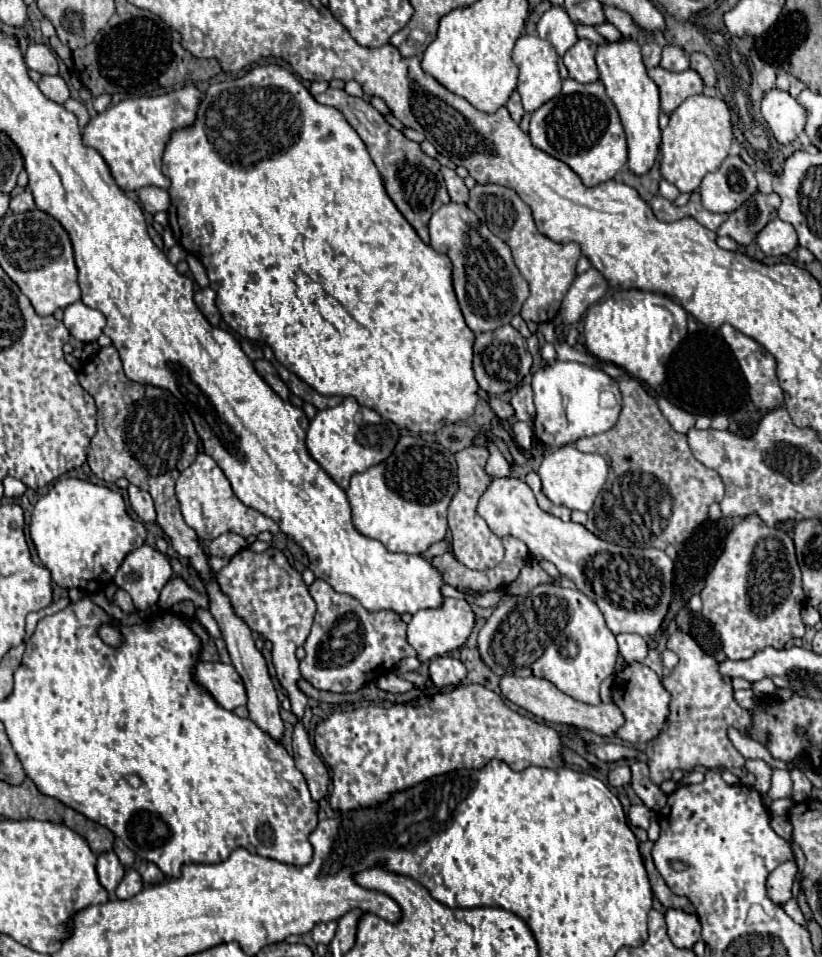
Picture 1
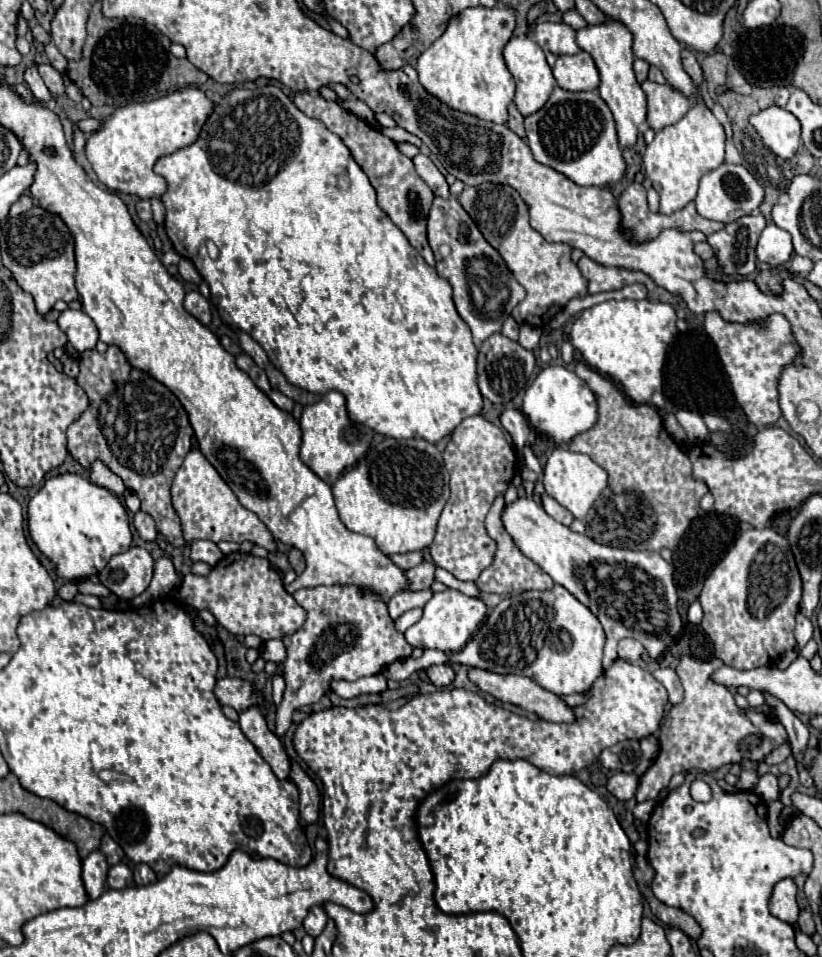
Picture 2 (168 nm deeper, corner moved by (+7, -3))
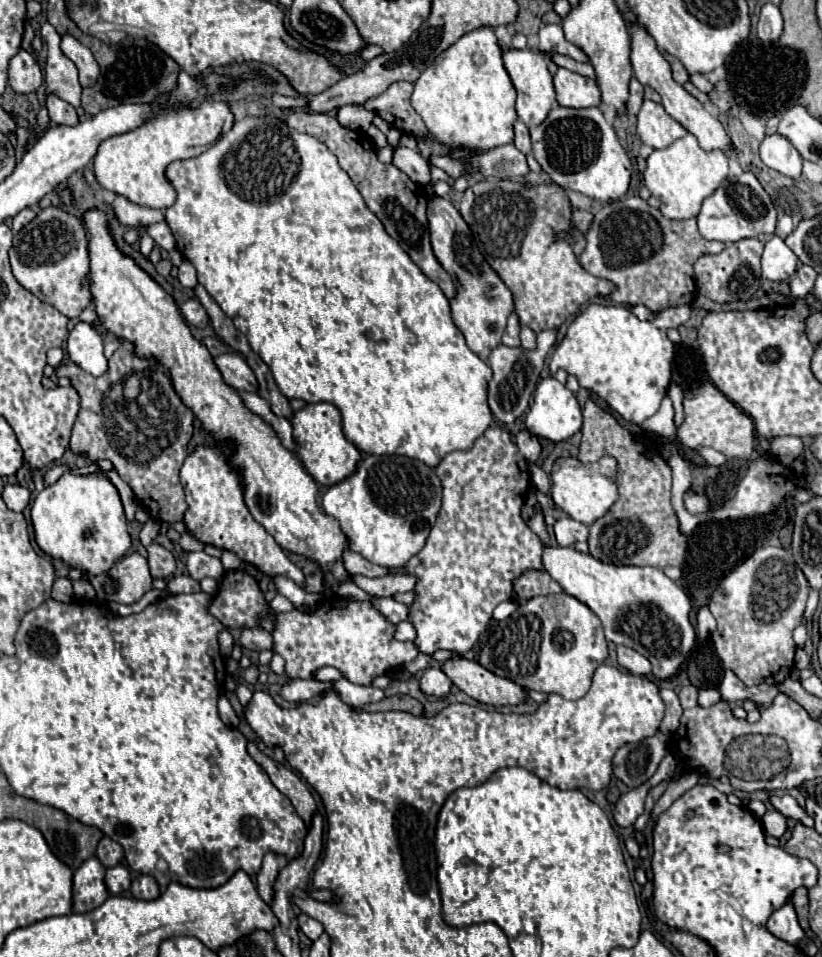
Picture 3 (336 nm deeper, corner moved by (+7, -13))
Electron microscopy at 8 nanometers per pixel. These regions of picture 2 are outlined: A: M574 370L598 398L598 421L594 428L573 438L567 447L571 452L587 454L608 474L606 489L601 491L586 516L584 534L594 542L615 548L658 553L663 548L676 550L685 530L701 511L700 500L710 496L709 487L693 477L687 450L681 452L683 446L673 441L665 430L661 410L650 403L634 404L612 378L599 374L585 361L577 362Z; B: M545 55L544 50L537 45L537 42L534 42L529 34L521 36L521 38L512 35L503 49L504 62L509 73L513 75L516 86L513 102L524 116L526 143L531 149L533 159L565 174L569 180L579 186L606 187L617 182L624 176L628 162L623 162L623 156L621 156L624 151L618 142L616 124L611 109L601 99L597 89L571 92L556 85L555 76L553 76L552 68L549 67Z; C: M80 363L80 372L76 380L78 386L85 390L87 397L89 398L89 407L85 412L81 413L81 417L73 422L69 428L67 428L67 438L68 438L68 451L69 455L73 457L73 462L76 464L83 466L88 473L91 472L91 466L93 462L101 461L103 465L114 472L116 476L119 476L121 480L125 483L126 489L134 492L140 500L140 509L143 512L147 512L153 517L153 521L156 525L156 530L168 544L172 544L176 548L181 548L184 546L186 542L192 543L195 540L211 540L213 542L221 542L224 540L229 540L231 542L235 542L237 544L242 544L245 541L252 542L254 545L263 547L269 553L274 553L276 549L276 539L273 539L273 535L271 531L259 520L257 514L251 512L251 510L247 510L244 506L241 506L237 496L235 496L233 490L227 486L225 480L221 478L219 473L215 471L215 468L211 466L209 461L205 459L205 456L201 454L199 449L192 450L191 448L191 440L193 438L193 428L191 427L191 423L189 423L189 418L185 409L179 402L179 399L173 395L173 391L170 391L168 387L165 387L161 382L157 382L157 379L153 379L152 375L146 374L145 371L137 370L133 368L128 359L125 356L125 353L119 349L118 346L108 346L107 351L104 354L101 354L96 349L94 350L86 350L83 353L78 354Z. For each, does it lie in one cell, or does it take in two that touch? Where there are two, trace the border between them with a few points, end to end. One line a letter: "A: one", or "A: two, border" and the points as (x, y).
A: one
B: two, border (555, 84), (542, 106), (524, 117)
C: two, border (191, 449), (184, 456), (169, 486), (170, 501), (179, 519), (182, 535), (186, 541)

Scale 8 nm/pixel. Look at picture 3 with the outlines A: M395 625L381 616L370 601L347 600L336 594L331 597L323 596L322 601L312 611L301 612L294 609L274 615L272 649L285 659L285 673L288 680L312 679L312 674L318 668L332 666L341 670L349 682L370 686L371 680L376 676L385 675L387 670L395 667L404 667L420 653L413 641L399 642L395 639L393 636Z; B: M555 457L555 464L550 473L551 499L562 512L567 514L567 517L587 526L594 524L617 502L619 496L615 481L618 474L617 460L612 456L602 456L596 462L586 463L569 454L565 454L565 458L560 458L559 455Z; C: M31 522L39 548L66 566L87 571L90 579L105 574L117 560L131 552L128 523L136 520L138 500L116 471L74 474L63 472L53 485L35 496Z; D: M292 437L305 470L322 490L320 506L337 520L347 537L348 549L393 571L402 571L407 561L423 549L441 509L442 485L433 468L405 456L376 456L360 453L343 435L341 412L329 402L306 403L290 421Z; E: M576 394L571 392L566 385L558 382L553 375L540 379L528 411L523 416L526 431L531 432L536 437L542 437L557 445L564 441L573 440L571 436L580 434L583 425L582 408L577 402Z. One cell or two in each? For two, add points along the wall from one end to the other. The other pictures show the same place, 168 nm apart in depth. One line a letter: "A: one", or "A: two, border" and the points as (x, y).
A: one
B: one
C: two, border (108, 471), (107, 476), (118, 492), (125, 518), (128, 522)
D: two, border (363, 454), (351, 473), (323, 489)
E: one

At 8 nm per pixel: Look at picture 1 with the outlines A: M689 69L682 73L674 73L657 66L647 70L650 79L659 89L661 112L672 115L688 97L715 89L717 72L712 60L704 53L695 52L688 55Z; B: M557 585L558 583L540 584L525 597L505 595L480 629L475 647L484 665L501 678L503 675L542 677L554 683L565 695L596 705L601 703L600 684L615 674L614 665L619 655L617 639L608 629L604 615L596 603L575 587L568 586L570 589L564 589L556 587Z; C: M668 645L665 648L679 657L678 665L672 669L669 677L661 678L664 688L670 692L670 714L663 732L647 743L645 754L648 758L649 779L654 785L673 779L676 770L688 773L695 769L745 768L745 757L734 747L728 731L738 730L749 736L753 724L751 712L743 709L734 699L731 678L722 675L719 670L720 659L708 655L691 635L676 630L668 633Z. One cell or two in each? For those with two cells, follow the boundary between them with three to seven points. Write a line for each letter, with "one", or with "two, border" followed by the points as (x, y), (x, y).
A: two, border (689, 68), (699, 76), (706, 89)
B: one
C: one

